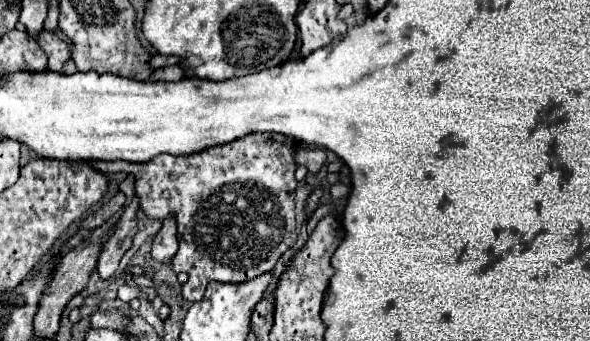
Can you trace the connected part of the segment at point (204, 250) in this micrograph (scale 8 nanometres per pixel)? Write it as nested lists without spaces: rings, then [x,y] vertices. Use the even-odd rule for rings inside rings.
[[[255,132],[237,138],[229,144],[211,146],[187,156],[159,154],[149,162],[95,162],[93,166],[101,172],[125,172],[135,176],[135,188],[139,198],[139,208],[147,218],[165,220],[173,216],[177,222],[179,250],[171,258],[173,270],[185,272],[189,280],[183,284],[181,294],[189,302],[203,298],[205,286],[211,280],[217,282],[249,282],[265,272],[271,272],[275,262],[295,244],[295,140],[271,132]]]

